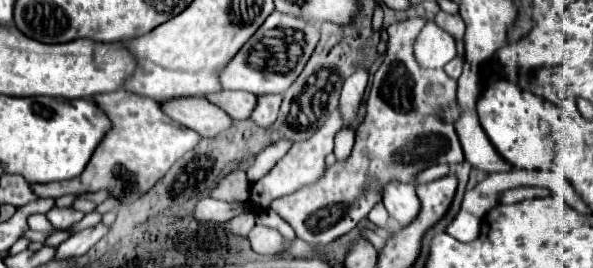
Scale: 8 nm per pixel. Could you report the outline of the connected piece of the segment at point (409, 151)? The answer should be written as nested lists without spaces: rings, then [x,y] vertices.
[[[411,17],[387,27],[387,53],[373,77],[367,113],[357,127],[355,147],[347,163],[327,167],[321,183],[278,198],[271,209],[289,223],[297,237],[311,245],[329,245],[349,233],[371,207],[381,201],[381,187],[389,179],[413,181],[419,171],[435,163],[461,163],[463,149],[455,125],[441,119],[443,107],[457,101],[457,83],[443,69],[421,69],[413,57],[413,39],[427,21]]]

